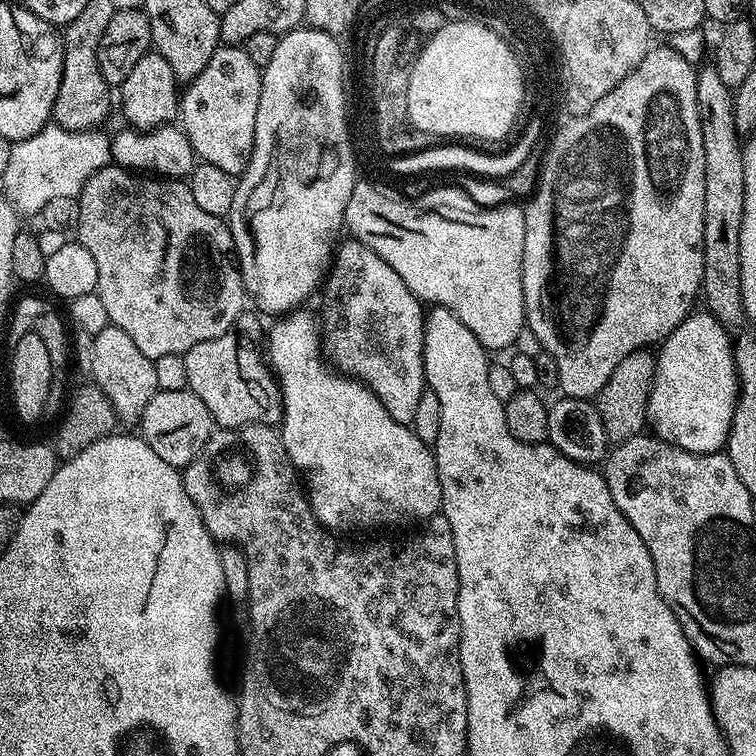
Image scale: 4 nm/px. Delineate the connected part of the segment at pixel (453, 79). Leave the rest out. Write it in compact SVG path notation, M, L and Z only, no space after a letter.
M458 24L440 32L420 64L412 68L408 100L410 122L432 129L442 138L473 136L476 140L500 140L503 136L513 135L512 127L515 126L516 119L521 119L522 116L521 108L525 102L523 70L508 44L500 44L495 36L489 35L482 28Z

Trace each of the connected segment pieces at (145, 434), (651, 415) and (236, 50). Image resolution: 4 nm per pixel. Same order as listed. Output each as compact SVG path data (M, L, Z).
M187 388L182 390L166 390L165 392L157 390L154 398L146 402L146 410L142 410L138 421L139 435L172 468L183 470L187 468L194 458L206 446L206 442L214 431L212 415L210 410L206 410L206 405L202 403L202 398L198 394L188 391Z
M696 310L689 314L666 339L660 341L658 351L655 353L656 369L654 370L654 378L652 379L652 389L648 395L647 418L647 423L650 425L651 431L659 440L665 440L674 446L678 446L682 450L693 452L694 454L718 452L727 445L728 431L730 430L730 422L732 421L732 414L734 412L734 406L736 405L736 393L738 391L738 385L736 383L736 363L732 357L733 337L731 335L728 336L728 332L729 329L720 322L718 318L712 316L711 312L707 310L701 310L701 312L699 312L699 310Z
M221 46L206 70L187 81L180 102L179 119L197 157L218 170L239 178L254 150L254 118L258 118L258 98L262 69L254 66L240 46Z

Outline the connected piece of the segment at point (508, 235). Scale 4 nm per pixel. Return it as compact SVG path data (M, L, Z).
M356 184L350 202L346 202L344 228L351 239L370 246L425 305L445 308L456 315L458 322L464 323L486 350L511 349L519 331L526 327L522 286L522 254L526 246L524 208L516 202L481 206L459 199L456 200L454 189L435 186L404 204L404 200L384 196L380 188Z

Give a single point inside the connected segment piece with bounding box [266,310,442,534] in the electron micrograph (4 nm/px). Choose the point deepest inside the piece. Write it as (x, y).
(365, 469)

